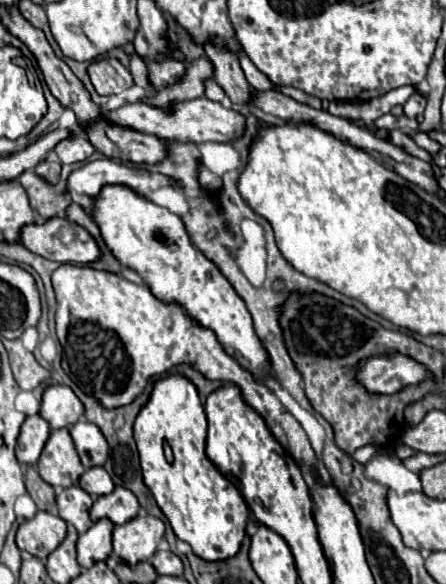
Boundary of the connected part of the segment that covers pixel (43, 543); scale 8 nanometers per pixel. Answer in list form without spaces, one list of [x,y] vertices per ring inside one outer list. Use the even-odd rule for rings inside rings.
[[[38,511],[34,519],[24,521],[18,529],[16,543],[20,549],[30,555],[46,561],[46,557],[64,541],[66,537],[66,521],[58,515],[50,515],[46,511]]]

